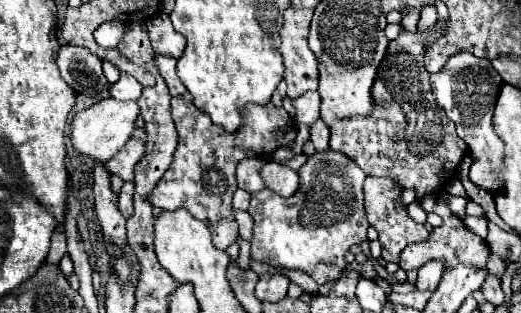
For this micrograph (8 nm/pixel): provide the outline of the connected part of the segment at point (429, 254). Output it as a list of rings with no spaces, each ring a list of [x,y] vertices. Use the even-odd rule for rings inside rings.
[[[436,192],[436,196],[430,196],[428,200],[424,200],[422,208],[424,208],[426,212],[436,212],[436,214],[440,214],[442,220],[444,220],[444,224],[442,224],[440,228],[434,228],[434,230],[432,230],[428,242],[410,244],[410,246],[406,246],[406,248],[402,250],[398,264],[400,264],[400,268],[402,268],[404,272],[418,270],[420,266],[424,266],[424,264],[430,262],[430,260],[440,260],[446,268],[454,268],[456,264],[468,264],[468,266],[474,266],[474,268],[486,268],[488,256],[490,256],[488,244],[486,244],[480,236],[472,234],[472,232],[464,226],[464,222],[458,220],[458,218],[448,210],[442,192]]]

